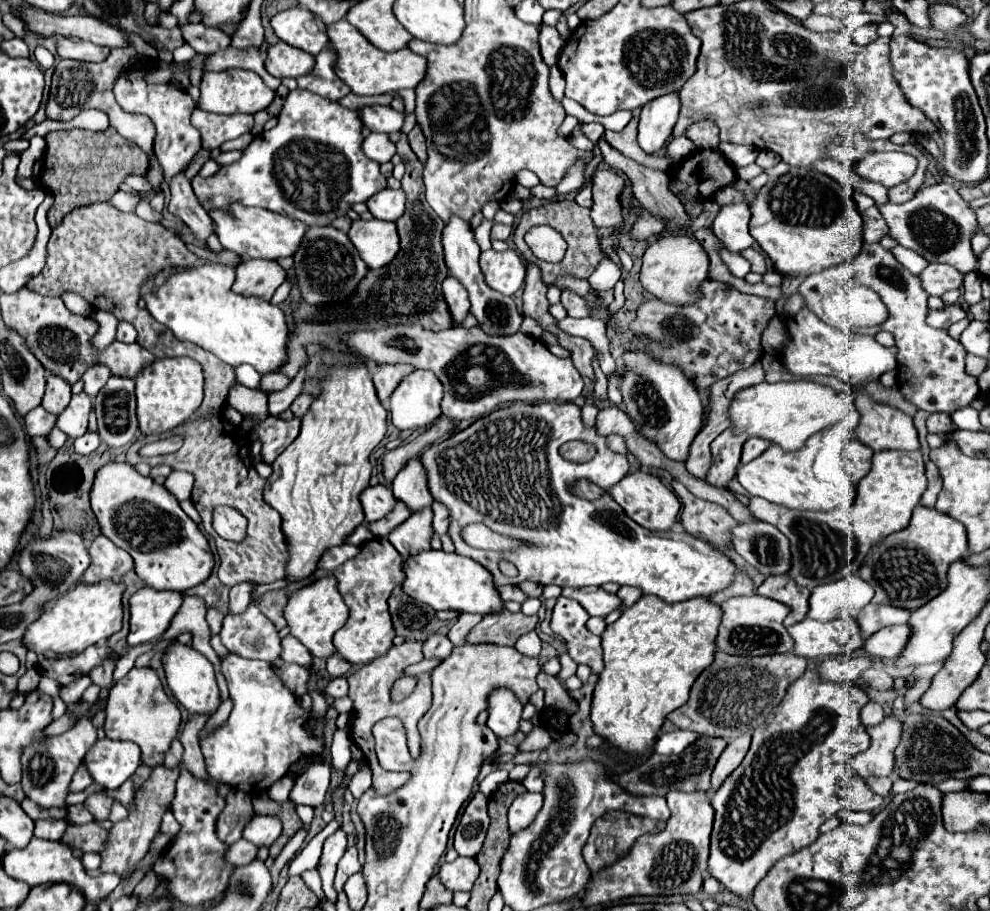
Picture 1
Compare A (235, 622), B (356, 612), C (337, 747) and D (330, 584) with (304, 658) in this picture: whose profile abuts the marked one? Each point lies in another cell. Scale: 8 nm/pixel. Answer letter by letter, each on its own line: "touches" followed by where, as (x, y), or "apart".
A: touches (280, 648)
B: apart
C: apart
D: touches (302, 643)

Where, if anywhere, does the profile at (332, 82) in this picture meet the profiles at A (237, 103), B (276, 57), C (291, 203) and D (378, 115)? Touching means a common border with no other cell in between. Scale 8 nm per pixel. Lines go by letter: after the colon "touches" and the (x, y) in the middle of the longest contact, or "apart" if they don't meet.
A: apart
B: touches (311, 70)
C: touches (317, 94)
D: apart

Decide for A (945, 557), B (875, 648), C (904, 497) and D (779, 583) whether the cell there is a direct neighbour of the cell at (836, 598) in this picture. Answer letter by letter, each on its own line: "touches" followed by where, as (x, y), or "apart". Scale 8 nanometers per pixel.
A: touches (868, 584)
B: apart
C: touches (831, 582)
D: touches (808, 603)

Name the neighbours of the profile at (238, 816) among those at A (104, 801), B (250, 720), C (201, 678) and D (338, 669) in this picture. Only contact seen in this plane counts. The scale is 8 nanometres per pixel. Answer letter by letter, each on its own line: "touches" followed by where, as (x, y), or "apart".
A: apart
B: touches (241, 790)
C: apart
D: apart

